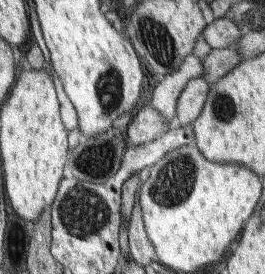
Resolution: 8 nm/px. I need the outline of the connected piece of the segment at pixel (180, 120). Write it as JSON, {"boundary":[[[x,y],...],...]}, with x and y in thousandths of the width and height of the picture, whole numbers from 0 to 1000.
{"boundary":[[[766,277],[713,292],[668,372],[668,405],[653,431],[664,460],[725,453],[747,431],[792,343],[796,314],[800,303]]]}

